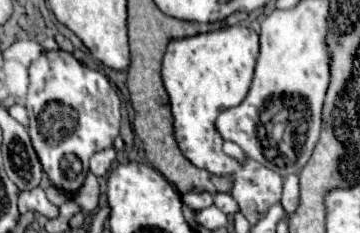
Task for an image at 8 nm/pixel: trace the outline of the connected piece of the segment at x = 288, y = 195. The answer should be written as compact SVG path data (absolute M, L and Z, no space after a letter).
M295 174L287 176L283 182L283 196L281 206L285 208L285 214L293 214L299 204L299 178Z

